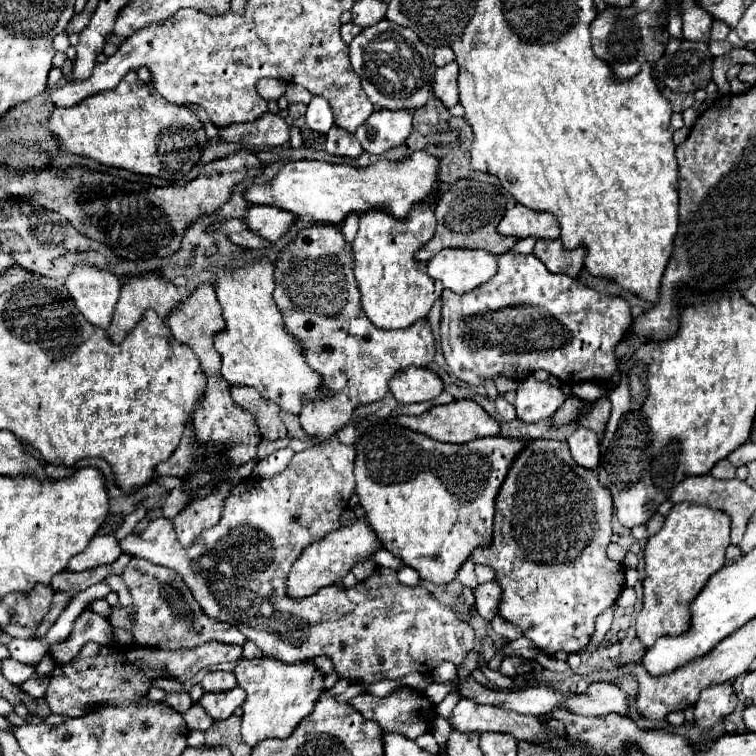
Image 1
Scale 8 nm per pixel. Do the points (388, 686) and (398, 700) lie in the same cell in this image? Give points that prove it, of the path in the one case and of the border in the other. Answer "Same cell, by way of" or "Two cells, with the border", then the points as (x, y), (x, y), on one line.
Two cells, with the border (349, 702), (353, 697), (365, 693), (375, 695), (376, 697), (387, 697), (387, 695), (391, 695), (393, 691), (397, 691), (401, 687), (412, 688)

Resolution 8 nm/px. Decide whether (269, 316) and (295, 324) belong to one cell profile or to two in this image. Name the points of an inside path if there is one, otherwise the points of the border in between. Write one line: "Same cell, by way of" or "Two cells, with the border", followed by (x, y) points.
Two cells, with the border (275, 290), (273, 291), (273, 299), (281, 312), (284, 330), (287, 330), (287, 333), (290, 333), (295, 338), (295, 341), (302, 347), (302, 351)

